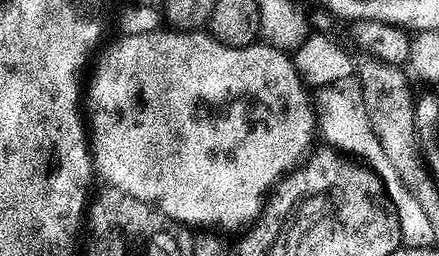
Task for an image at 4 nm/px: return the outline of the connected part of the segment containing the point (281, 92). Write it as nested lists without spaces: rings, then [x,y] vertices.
[[[159,30],[129,36],[120,34],[117,35],[118,38],[113,44],[108,44],[105,48],[103,45],[99,49],[98,55],[91,65],[92,77],[89,80],[87,77],[86,95],[82,100],[95,175],[99,179],[101,176],[105,185],[118,190],[126,190],[126,194],[134,194],[134,198],[152,205],[153,208],[163,212],[165,216],[175,220],[181,226],[217,224],[220,228],[241,227],[240,229],[243,229],[245,226],[251,225],[252,221],[259,216],[265,199],[276,181],[289,170],[297,167],[305,159],[309,149],[313,147],[312,135],[315,137],[318,132],[313,97],[310,95],[304,79],[298,74],[293,57],[285,49],[271,48],[269,44],[263,42],[257,42],[245,48],[235,48],[218,42],[204,30],[168,31]]]

